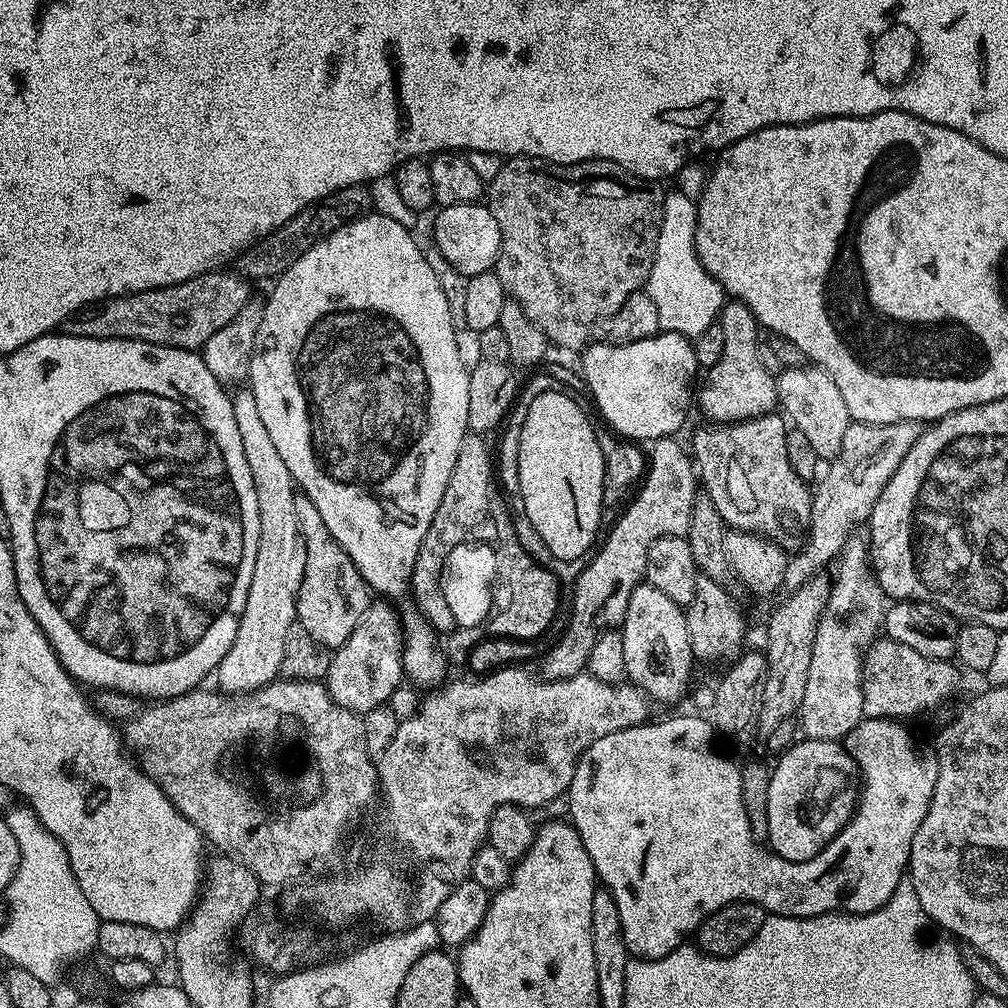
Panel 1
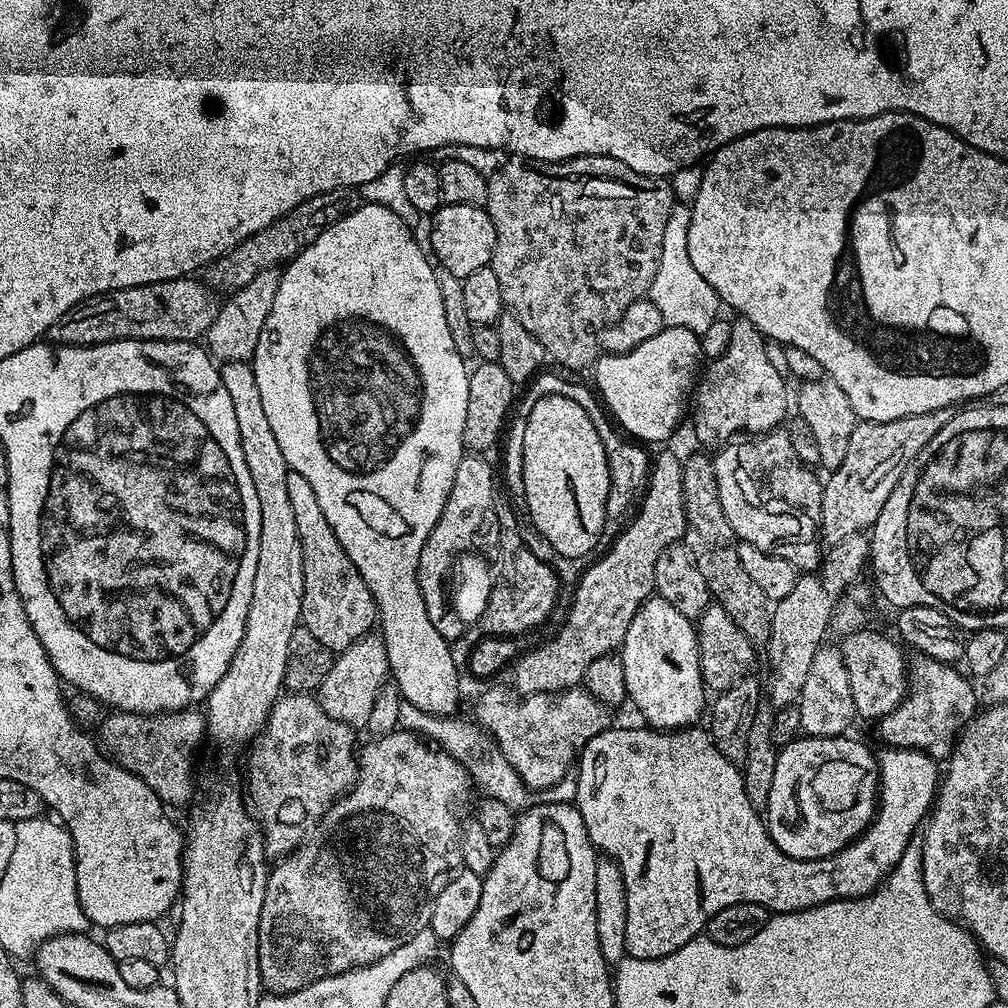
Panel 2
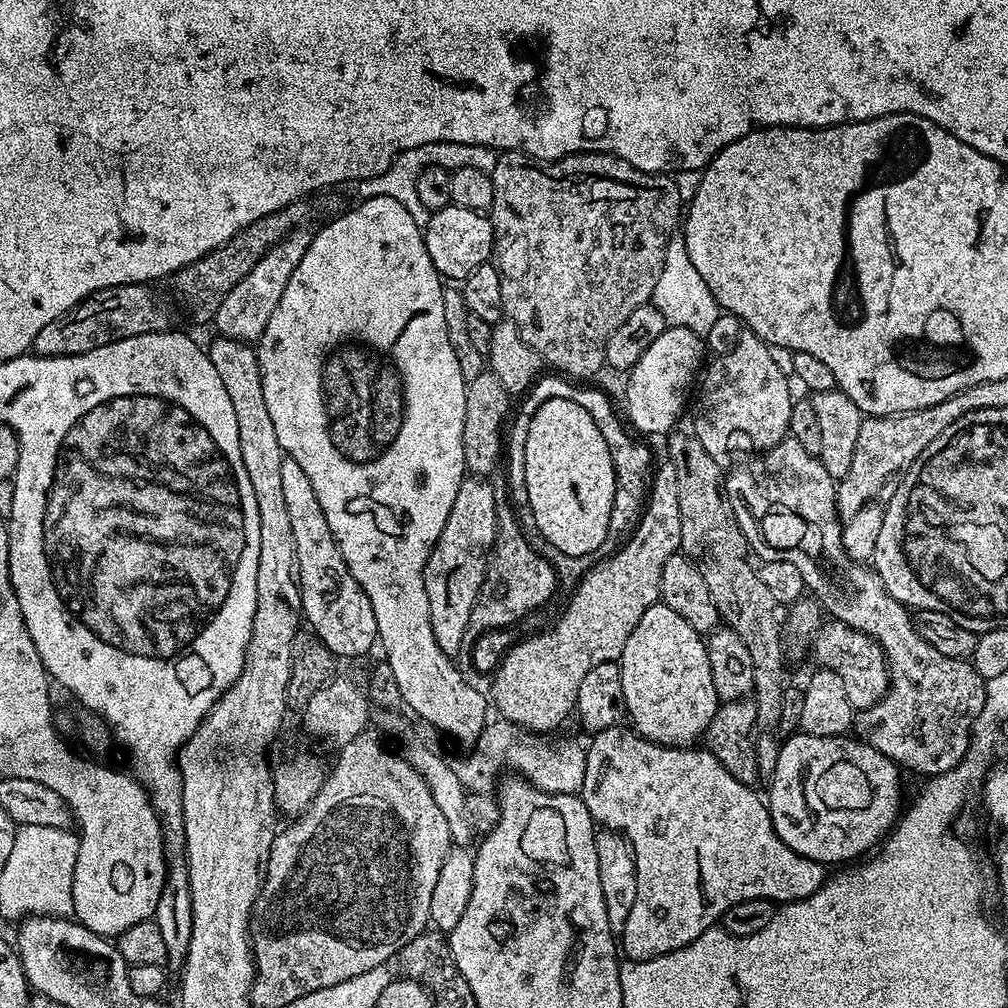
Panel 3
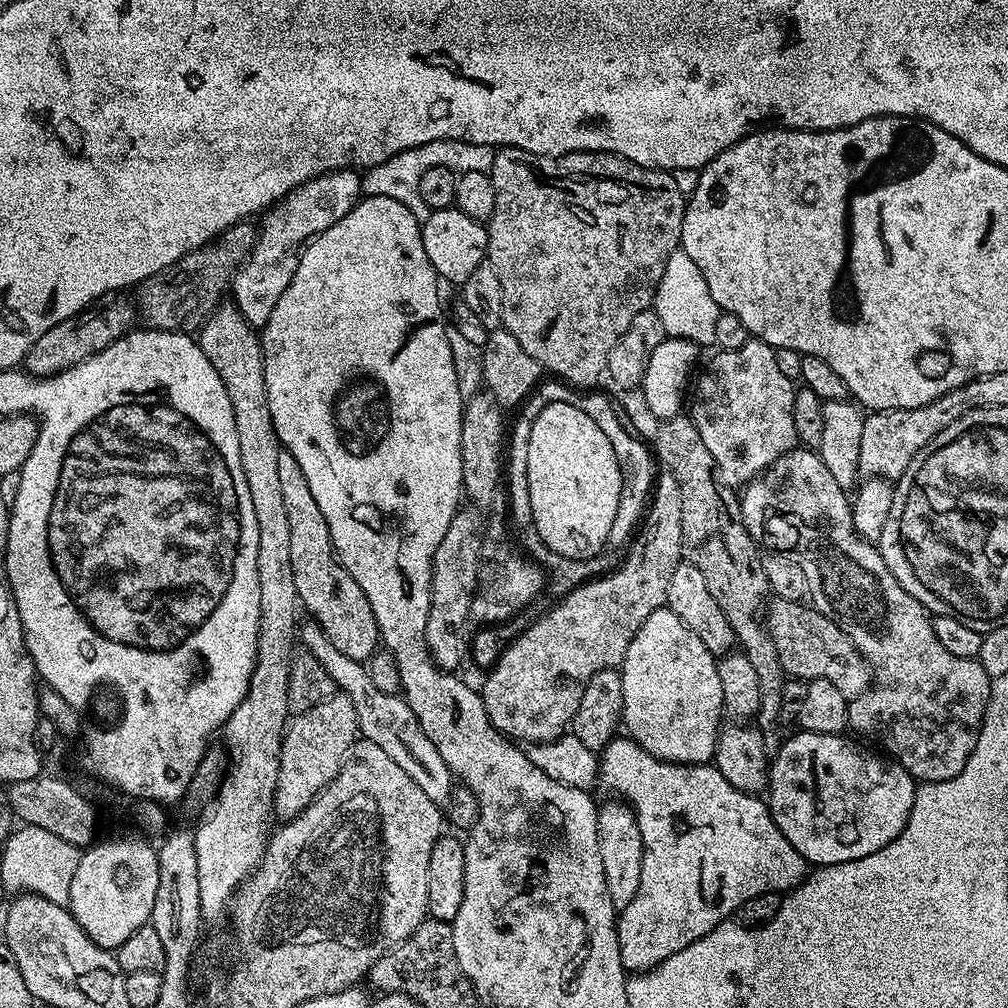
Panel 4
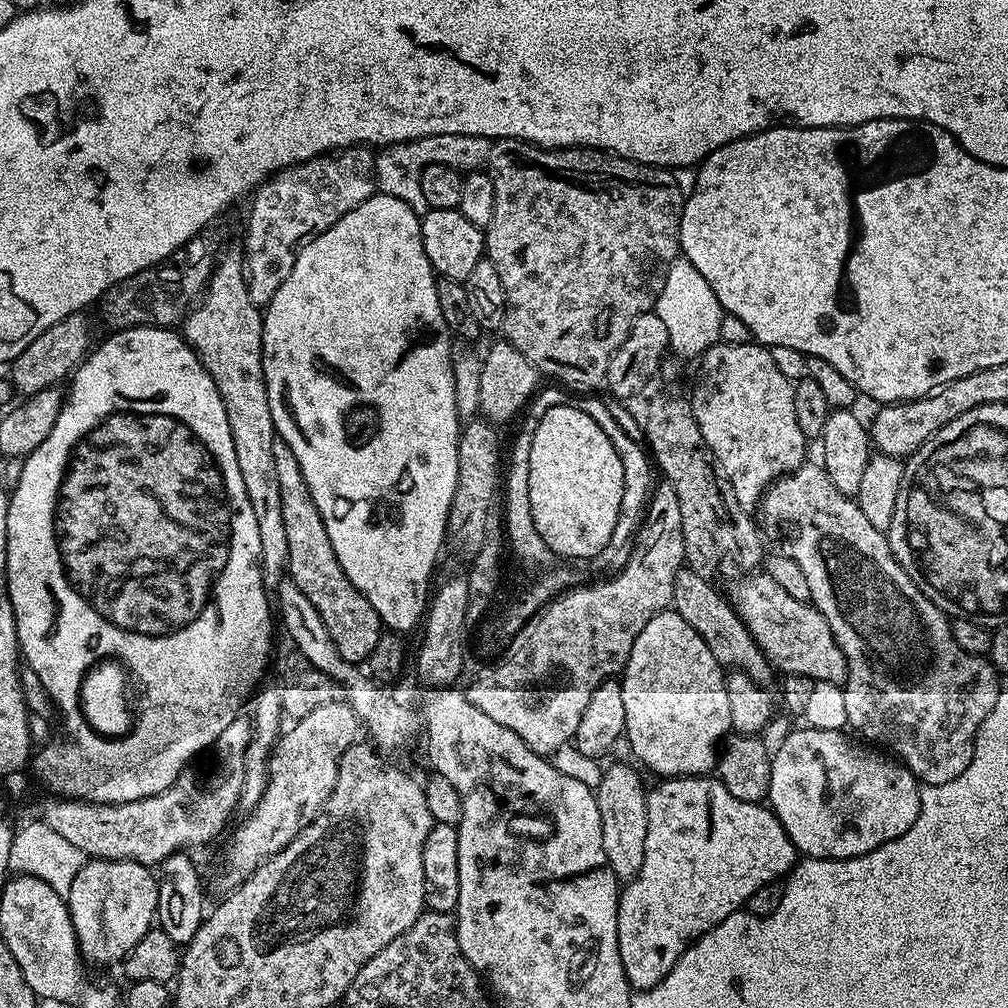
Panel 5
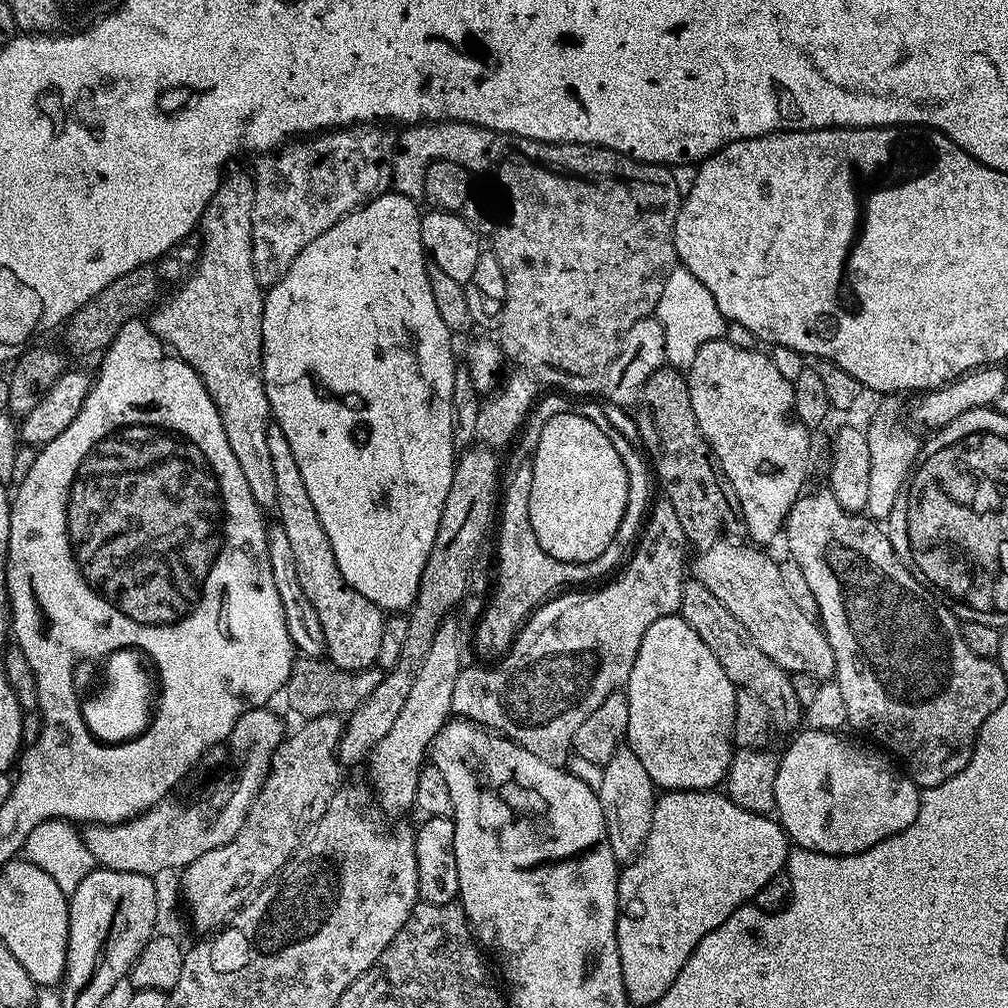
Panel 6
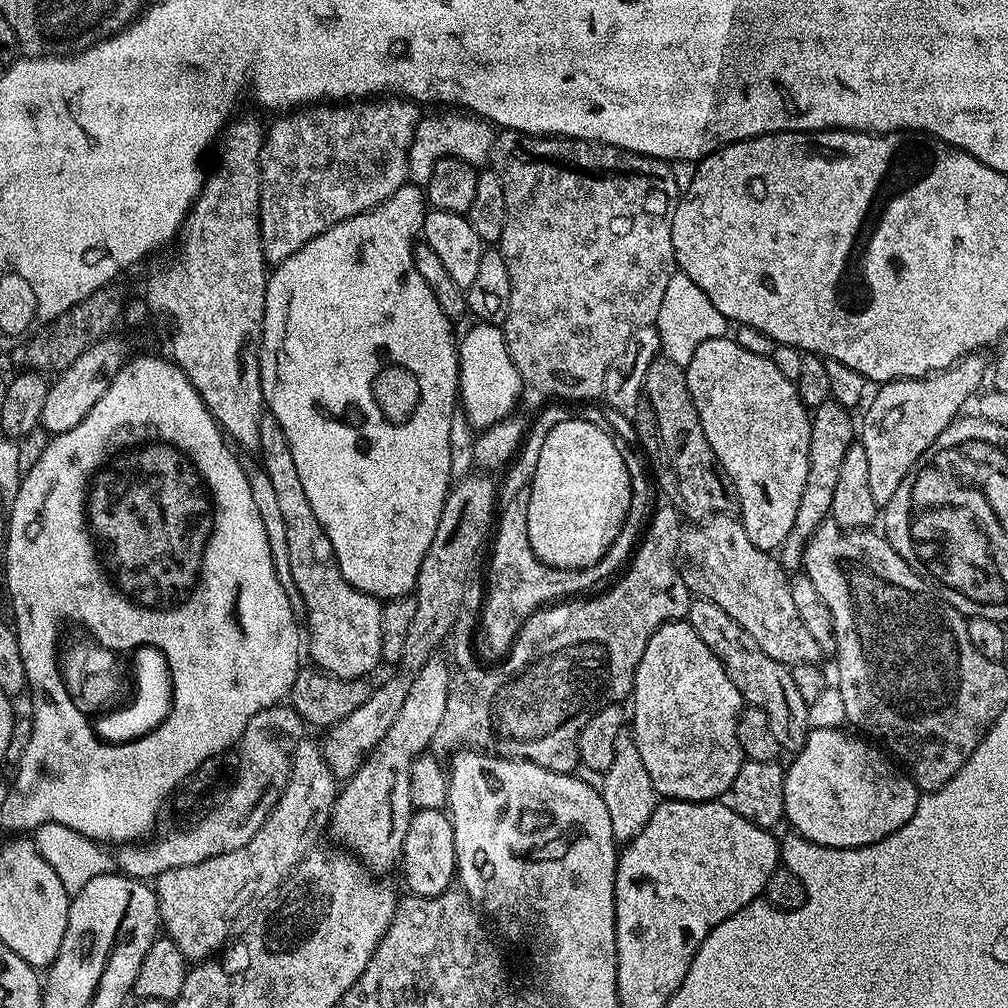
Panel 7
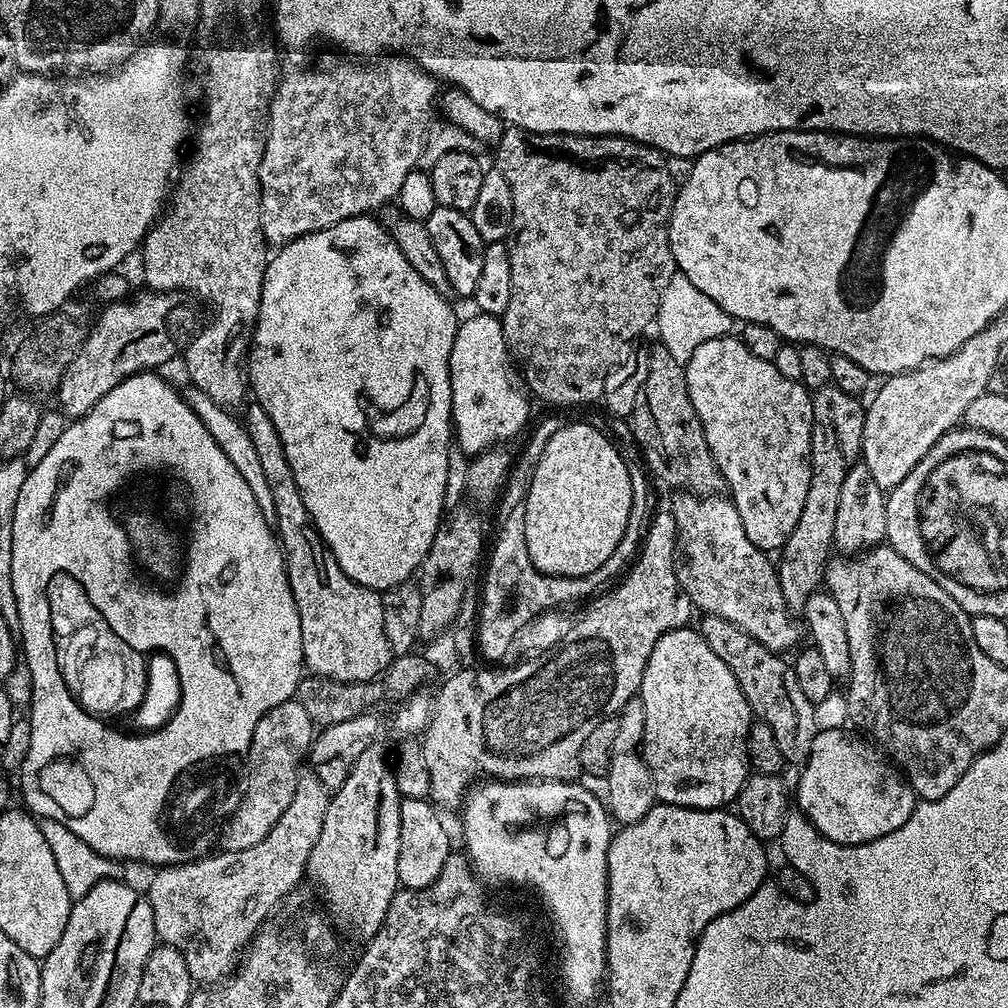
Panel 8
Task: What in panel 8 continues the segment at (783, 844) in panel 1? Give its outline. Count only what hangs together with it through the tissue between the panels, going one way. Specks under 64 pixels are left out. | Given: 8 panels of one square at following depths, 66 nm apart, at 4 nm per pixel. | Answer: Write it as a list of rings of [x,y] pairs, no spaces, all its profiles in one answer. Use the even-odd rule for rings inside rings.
[[[844,728],[817,732],[808,761],[799,769],[800,781],[797,782],[796,788],[794,784],[794,800],[795,803],[796,800],[800,803],[797,804],[799,811],[804,813],[804,817],[823,836],[839,844],[865,844],[890,834],[890,830],[898,830],[898,826],[902,826],[902,822],[910,818],[918,803],[916,793],[903,775],[865,740],[851,736]]]

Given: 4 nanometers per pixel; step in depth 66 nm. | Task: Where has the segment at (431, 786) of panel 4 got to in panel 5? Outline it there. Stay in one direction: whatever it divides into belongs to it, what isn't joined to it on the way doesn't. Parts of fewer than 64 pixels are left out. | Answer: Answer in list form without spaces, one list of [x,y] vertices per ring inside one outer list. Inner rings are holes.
[[[286,578],[277,588],[274,589],[274,600],[280,606],[280,616],[278,612],[278,620],[284,623],[284,628],[288,631],[288,636],[292,639],[292,644],[299,655],[305,656],[310,662],[314,662],[314,666],[318,666],[318,670],[322,670],[322,674],[326,674],[330,678],[334,678],[342,686],[343,695],[346,702],[354,710],[357,720],[366,729],[372,737],[371,743],[377,749],[384,748],[402,748],[410,743],[416,730],[416,718],[411,710],[407,708],[400,700],[395,700],[391,696],[387,687],[381,686],[375,680],[369,678],[357,665],[346,662],[346,658],[342,658],[342,654],[338,654],[338,646],[334,646],[334,638],[330,638],[330,630],[326,630],[326,622],[322,622],[322,614],[310,602],[310,598],[306,598],[306,594],[302,594],[302,590],[298,590],[298,586],[290,578]]]

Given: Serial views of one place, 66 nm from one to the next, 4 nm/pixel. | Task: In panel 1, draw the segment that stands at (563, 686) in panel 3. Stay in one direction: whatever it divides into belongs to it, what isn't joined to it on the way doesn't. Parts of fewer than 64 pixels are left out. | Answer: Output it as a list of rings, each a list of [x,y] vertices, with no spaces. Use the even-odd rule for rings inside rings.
[[[665,438],[651,445],[650,463],[638,491],[631,497],[627,507],[619,513],[620,521],[609,530],[608,541],[604,545],[599,545],[600,553],[598,548],[595,555],[587,561],[589,564],[581,570],[580,577],[576,580],[576,593],[572,596],[572,617],[568,620],[568,629],[558,636],[552,649],[542,658],[543,675],[547,679],[565,680],[571,676],[581,675],[587,669],[590,650],[594,650],[594,642],[600,633],[623,625],[630,594],[636,589],[637,584],[645,579],[646,554],[650,554],[650,546],[654,546],[654,542],[663,536],[687,537],[690,514],[698,495],[698,473],[694,467],[693,457],[686,451],[685,445],[683,448],[678,441],[676,438]]]

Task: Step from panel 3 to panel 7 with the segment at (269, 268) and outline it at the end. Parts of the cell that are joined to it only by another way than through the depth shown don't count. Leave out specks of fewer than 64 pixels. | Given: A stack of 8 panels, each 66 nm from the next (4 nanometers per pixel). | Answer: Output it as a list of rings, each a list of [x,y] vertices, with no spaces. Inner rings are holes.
[[[376,98],[371,102],[344,102],[339,106],[305,106],[291,114],[284,114],[273,119],[276,121],[273,122],[272,128],[270,124],[267,129],[260,155],[260,237],[264,243],[264,259],[269,265],[281,264],[286,258],[290,258],[290,254],[302,250],[302,246],[306,242],[310,242],[330,226],[334,226],[351,216],[357,216],[360,212],[368,212],[372,208],[376,208],[406,183],[409,179],[408,151],[416,133],[416,123],[422,119],[422,112],[416,108],[419,107],[407,98]]]

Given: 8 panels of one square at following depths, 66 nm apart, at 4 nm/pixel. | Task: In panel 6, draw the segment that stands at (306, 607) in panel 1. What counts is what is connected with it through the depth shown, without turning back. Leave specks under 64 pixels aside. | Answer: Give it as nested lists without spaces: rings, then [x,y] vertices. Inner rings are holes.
[[[275,422],[269,423],[266,443],[270,458],[274,458],[274,482],[278,482],[274,512],[280,515],[277,516],[278,522],[286,530],[286,539],[290,541],[294,566],[298,566],[298,582],[302,582],[306,598],[310,598],[310,602],[314,602],[314,610],[318,610],[327,659],[333,668],[340,668],[343,672],[363,672],[365,668],[373,667],[378,658],[385,613],[374,602],[362,598],[358,590],[348,587],[342,579],[342,570],[338,570],[330,538],[326,538],[326,530],[322,530],[322,522],[318,522],[318,510],[314,510],[306,482],[302,482],[302,470],[298,470],[298,462],[294,462],[286,434],[282,434]]]

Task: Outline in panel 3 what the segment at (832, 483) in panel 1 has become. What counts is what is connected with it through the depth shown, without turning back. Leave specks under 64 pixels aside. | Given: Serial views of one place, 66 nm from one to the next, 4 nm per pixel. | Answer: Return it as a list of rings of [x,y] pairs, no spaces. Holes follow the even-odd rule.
[[[982,382],[922,410],[899,412],[893,416],[864,416],[850,470],[836,486],[836,509],[841,517],[849,518],[867,504],[891,496],[900,477],[916,461],[918,454],[922,454],[922,450],[942,434],[942,430],[974,410],[994,410],[992,404],[1000,404],[1000,384]]]

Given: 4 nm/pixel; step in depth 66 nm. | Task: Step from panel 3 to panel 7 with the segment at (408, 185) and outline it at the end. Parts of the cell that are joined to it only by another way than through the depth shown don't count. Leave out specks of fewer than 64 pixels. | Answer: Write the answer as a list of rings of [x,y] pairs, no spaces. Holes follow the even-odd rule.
[[[440,110],[437,116],[425,115],[416,123],[416,133],[408,151],[408,175],[411,183],[427,185],[434,162],[449,156],[473,166],[484,166],[491,161],[497,129],[486,120],[460,110]]]

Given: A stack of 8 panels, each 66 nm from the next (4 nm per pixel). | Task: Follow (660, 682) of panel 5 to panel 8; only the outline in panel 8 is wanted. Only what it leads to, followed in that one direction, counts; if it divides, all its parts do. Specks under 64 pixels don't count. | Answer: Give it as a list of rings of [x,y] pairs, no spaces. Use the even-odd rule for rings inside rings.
[[[685,626],[678,630],[669,630],[666,634],[662,634],[662,638],[658,638],[658,642],[654,642],[654,650],[650,650],[650,658],[646,662],[646,670],[642,674],[638,698],[643,702],[646,714],[642,751],[646,766],[652,775],[657,801],[683,808],[724,808],[731,805],[750,775],[748,731],[754,722],[754,713],[752,707],[746,702],[740,689],[740,683],[734,678],[730,666],[726,666],[726,662],[722,662],[722,658],[718,658],[718,654],[714,654],[714,650],[710,650],[710,646],[706,646],[704,637],[695,627]]]

